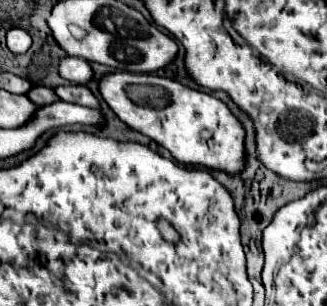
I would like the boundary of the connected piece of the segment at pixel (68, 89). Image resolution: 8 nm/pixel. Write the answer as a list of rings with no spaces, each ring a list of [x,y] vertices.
[[[68,84],[56,88],[60,92],[60,100],[64,102],[74,102],[74,104],[84,104],[90,108],[98,108],[98,98],[90,92],[88,86],[78,86],[78,84]]]

